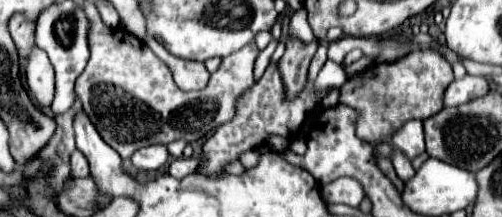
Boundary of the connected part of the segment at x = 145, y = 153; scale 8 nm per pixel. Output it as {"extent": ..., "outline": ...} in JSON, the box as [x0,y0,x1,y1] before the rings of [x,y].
{"extent":[132,145,168,171],"outline":[[[154,145],[154,147],[142,147],[132,155],[132,165],[142,171],[154,171],[160,169],[168,159],[166,147],[164,145]]]}

